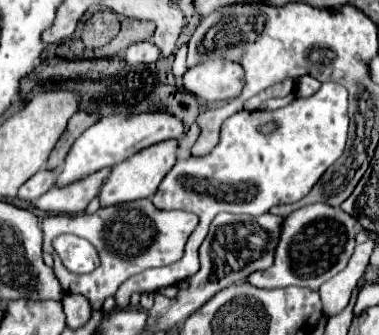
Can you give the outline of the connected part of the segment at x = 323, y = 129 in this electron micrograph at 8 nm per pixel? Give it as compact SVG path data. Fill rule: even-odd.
M322 83L322 87L310 95L310 97L296 97L292 103L275 111L249 111L244 109L232 117L228 117L221 126L219 144L210 151L208 155L202 157L202 161L188 161L184 167L184 173L174 173L170 175L170 183L162 183L152 197L152 203L158 209L182 209L182 211L192 211L200 217L200 225L192 233L192 241L186 243L184 257L172 265L166 267L154 267L138 273L136 277L130 277L126 283L120 285L116 291L114 299L120 309L126 309L130 303L132 293L154 293L162 287L176 285L188 277L192 277L200 263L198 263L198 249L202 241L208 235L208 225L220 211L228 213L248 213L248 215L264 215L268 213L270 207L280 205L280 203L296 203L302 197L310 193L310 189L316 185L316 181L324 175L324 171L342 155L344 145L346 145L346 135L348 135L348 91L338 85L338 83ZM268 121L276 121L278 129L270 135L264 135L258 131L260 125Z

